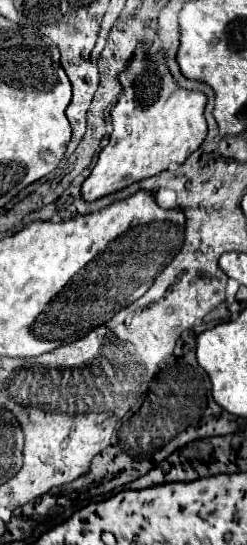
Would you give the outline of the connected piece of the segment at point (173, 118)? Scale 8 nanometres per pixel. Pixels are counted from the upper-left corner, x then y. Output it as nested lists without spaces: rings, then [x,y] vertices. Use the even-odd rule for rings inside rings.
[[[148,47],[136,49],[128,69],[120,75],[122,87],[124,87],[124,97],[116,103],[112,109],[112,135],[110,143],[98,153],[98,161],[88,175],[88,179],[82,183],[82,199],[84,201],[96,201],[100,197],[106,197],[114,191],[120,191],[136,181],[154,177],[162,171],[166,171],[172,163],[182,165],[190,153],[194,153],[204,137],[206,137],[206,121],[204,121],[204,105],[206,105],[206,95],[196,93],[196,91],[186,91],[178,89],[172,75],[166,71],[166,65],[162,63],[162,53],[160,51],[150,51]]]

